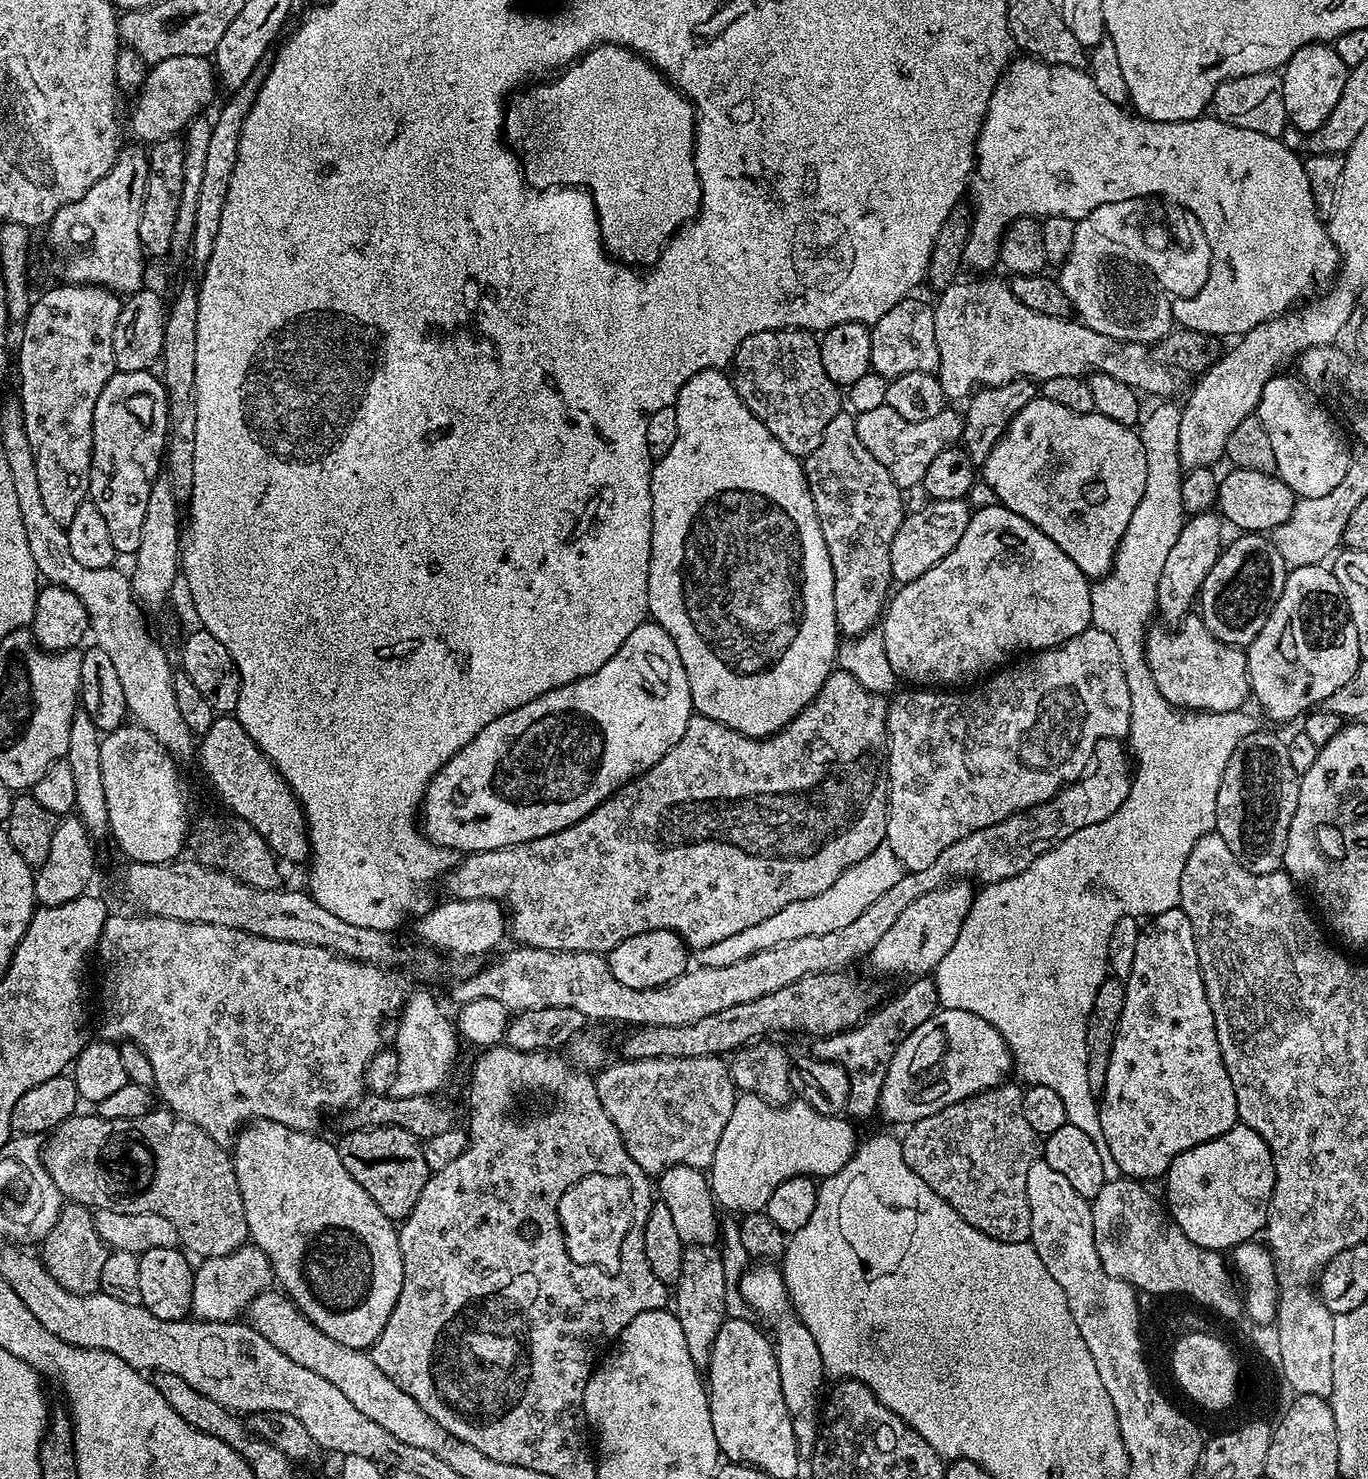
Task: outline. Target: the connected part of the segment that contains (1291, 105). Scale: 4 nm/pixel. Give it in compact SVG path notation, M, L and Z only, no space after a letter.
M1331 43L1307 44L1299 48L1282 69L1282 98L1286 102L1289 125L1301 134L1321 128L1338 98L1342 98L1342 86L1346 86L1349 71Z

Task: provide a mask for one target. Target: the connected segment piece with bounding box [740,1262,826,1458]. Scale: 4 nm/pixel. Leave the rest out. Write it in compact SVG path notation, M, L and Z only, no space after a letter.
M760 1262L755 1266L757 1268L749 1267L745 1271L740 1284L741 1293L749 1309L755 1314L757 1312L762 1319L768 1320L769 1326L776 1331L776 1336L774 1335L774 1347L776 1349L776 1361L778 1362L778 1374L782 1378L782 1398L786 1402L786 1410L790 1414L790 1422L794 1426L794 1438L798 1446L798 1454L801 1458L808 1458L811 1457L814 1446L816 1445L816 1439L820 1433L822 1393L825 1391L824 1380L826 1381L822 1354L818 1354L818 1342L814 1342L814 1337L810 1335L810 1330L806 1330L806 1326L797 1318L796 1313L792 1311L792 1303L784 1285L783 1271L768 1262Z

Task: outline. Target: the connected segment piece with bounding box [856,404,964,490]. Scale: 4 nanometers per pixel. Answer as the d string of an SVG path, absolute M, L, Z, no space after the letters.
M888 404L876 407L874 410L866 410L856 416L856 429L858 439L862 441L862 446L886 466L890 478L901 490L909 490L921 483L934 458L942 454L944 448L951 448L963 437L964 422L961 413L945 410L934 414L934 418L926 418L926 422L910 422L902 418L902 414L897 414L895 410L890 410Z

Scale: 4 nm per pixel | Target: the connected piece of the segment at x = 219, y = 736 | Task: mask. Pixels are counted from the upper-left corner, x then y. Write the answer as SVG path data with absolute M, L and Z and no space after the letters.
M220 714L213 719L210 730L199 741L198 760L199 756L209 786L216 791L217 798L232 811L231 815L235 819L242 820L255 828L257 834L263 836L265 843L277 857L285 856L288 860L307 861L309 859L308 823L304 820L304 809L292 792L292 787L284 781L282 774L278 774L270 758L266 758L264 751L254 742L254 738L246 734L246 730L235 715Z

